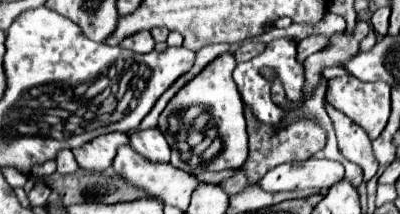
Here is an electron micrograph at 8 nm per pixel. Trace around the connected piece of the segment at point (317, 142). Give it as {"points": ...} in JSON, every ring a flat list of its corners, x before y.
{"points":[[245,107,245,117,247,117,247,131,249,131,249,159,241,169,237,169,235,177,221,183,221,187,227,195,239,193,245,185,255,185,269,169,277,167,281,163,305,161,313,153,317,153,321,147,325,147,325,141,327,141,325,131,315,121,299,121,285,131,277,131,273,127,269,129,267,125,261,125,259,121,255,121,255,117,251,115,251,111,247,107]]}

